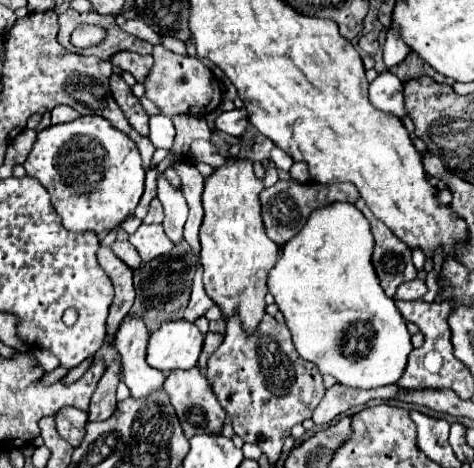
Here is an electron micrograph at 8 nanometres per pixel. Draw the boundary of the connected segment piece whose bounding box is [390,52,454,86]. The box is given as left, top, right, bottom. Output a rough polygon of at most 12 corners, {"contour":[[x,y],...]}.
{"contour":[[418,54],[390,68],[402,82],[416,76],[430,76],[434,82],[454,84],[438,74]]}

